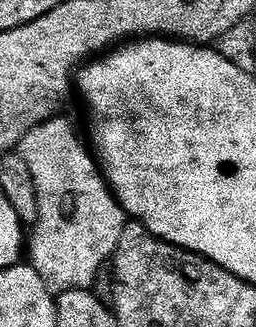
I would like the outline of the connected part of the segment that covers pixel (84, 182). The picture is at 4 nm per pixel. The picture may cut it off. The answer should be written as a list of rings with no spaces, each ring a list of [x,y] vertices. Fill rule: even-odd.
[[[62,118],[47,119],[29,131],[20,144],[38,194],[38,222],[32,227],[34,236],[28,239],[28,263],[54,293],[91,290],[98,270],[113,260],[128,222],[95,152]]]

